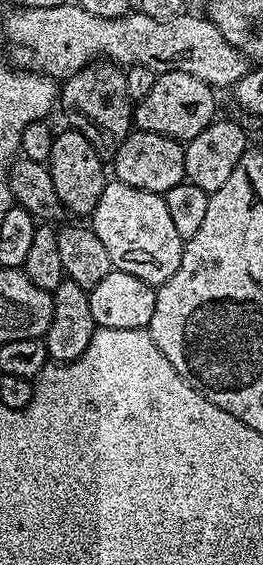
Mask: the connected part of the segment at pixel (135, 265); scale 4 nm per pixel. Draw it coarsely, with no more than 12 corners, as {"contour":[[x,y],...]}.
{"contour":[[105,181],[90,216],[113,267],[159,288],[185,239],[164,195]]}

